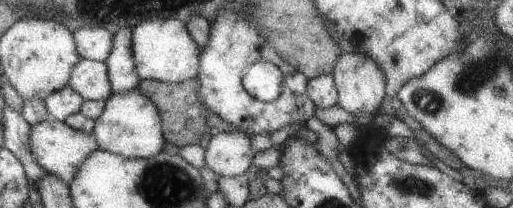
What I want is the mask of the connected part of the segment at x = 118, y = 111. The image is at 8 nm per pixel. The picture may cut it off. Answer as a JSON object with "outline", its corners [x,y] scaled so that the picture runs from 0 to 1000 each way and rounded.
{"outline":[[[257,423],[250,442],[226,442],[205,486],[203,538],[185,577],[183,654],[191,716],[207,721],[242,760],[288,764],[318,721],[322,663],[314,563],[296,481],[288,481],[273,423]]]}

